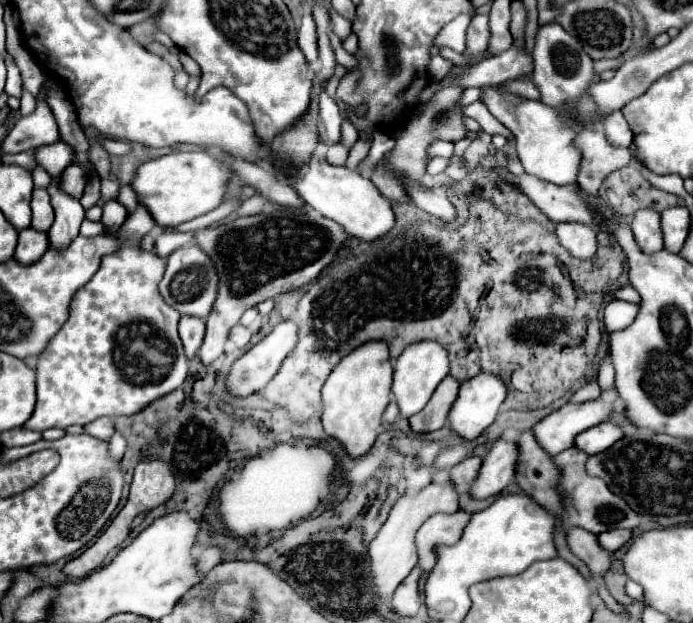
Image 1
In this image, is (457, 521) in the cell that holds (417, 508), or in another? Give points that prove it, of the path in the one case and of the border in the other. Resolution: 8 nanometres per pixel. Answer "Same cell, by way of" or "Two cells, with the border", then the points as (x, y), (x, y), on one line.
Two cells, with the border (416, 567), (418, 555), (416, 555), (415, 538), (416, 533), (419, 531), (419, 528), (431, 516), (434, 516), (435, 514), (455, 513), (459, 511)

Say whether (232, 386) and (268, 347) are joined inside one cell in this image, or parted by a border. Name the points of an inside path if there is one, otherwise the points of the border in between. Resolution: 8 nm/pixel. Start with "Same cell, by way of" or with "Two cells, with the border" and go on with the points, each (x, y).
Same cell, by way of (234, 378)

